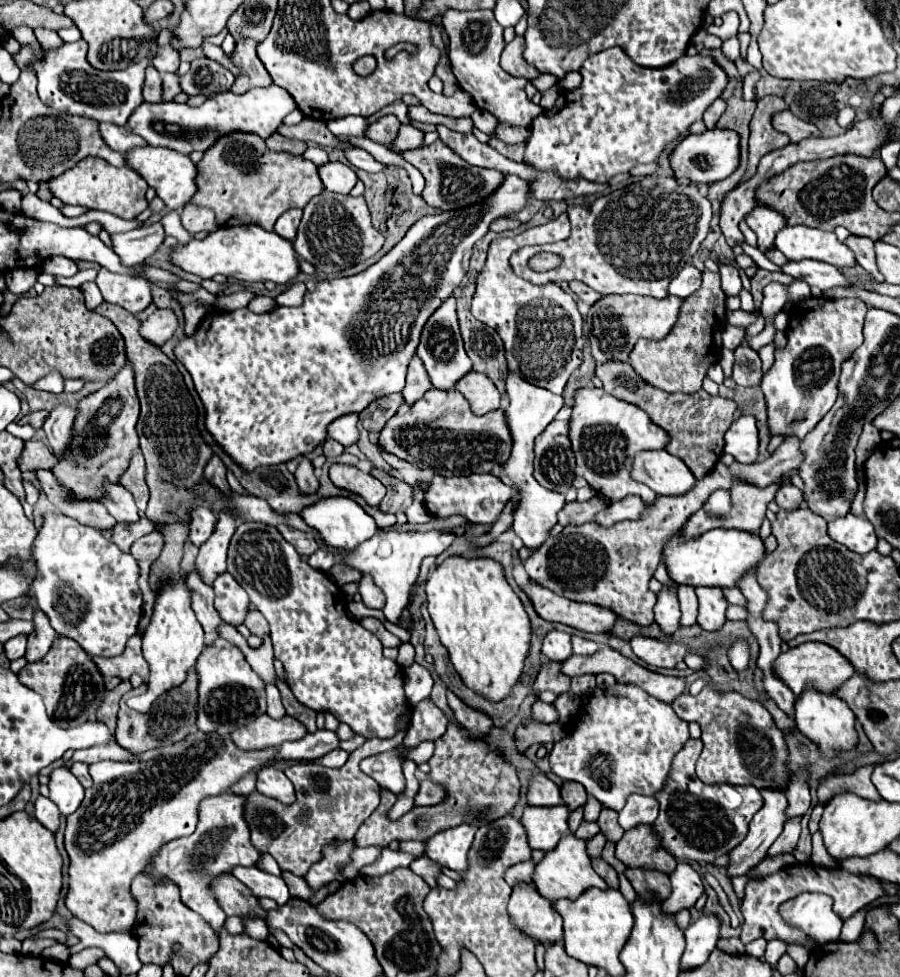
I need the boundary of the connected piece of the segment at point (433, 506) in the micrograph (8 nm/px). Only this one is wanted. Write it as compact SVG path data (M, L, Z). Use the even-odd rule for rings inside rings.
M469 474L469 476L451 476L451 478L433 476L433 482L425 496L425 504L435 516L461 514L469 522L475 522L475 524L477 522L493 524L501 516L509 498L511 498L511 488L493 474Z

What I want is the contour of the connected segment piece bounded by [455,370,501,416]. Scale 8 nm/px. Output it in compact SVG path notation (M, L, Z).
M471 370L469 374L465 374L465 378L457 382L455 388L465 396L465 400L471 404L473 414L477 416L499 408L501 396L495 390L495 384L481 372Z

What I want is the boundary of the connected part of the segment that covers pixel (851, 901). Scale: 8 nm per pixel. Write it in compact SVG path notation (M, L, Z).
M795 864L795 866L785 866L779 872L771 874L771 876L763 876L763 878L751 878L745 886L745 896L741 900L741 914L743 914L743 930L739 940L743 944L749 944L755 938L765 938L765 940L773 940L773 938L785 940L789 944L803 945L807 942L816 942L808 934L797 930L791 926L785 926L785 922L781 920L781 916L777 914L777 906L801 892L823 892L827 896L833 898L833 910L835 914L839 914L843 920L847 920L849 916L853 916L859 908L871 904L873 900L877 900L883 894L881 884L871 878L871 876L857 876L845 870L827 870L815 864Z

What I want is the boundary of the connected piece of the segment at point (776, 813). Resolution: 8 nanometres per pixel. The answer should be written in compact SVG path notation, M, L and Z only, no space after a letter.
M787 788L759 792L763 796L763 808L753 816L747 838L731 852L731 862L727 866L729 876L745 874L749 868L759 864L765 858L767 848L779 838L787 820Z

